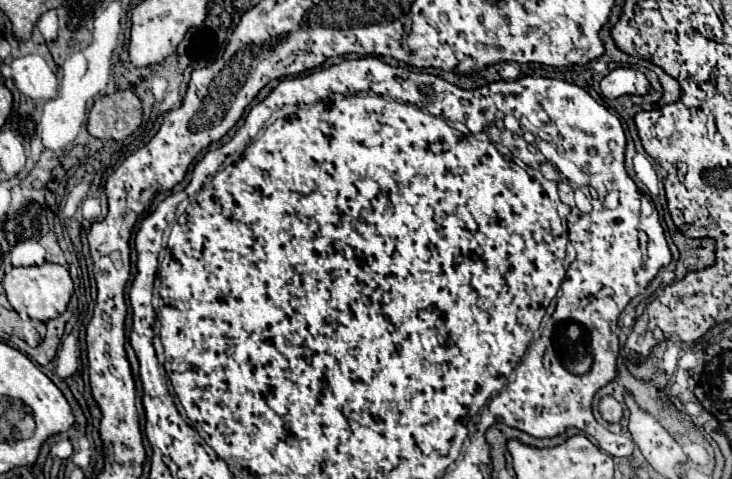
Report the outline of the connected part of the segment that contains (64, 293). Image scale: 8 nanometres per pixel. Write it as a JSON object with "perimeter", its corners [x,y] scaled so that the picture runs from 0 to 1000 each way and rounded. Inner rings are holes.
{"perimeter":[[[59,549],[56,557],[15,557],[15,566],[7,570],[4,599],[18,645],[23,653],[34,649],[42,666],[51,670],[67,670],[83,658],[92,645],[100,612],[100,587],[94,578],[94,566],[75,549]]]}

